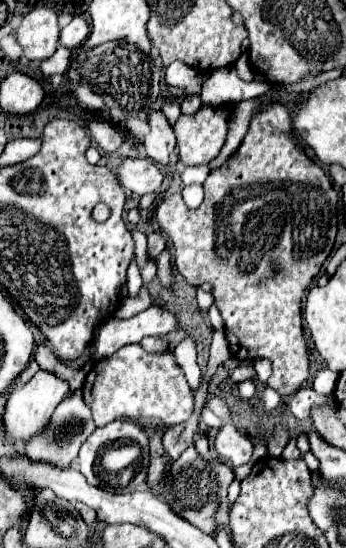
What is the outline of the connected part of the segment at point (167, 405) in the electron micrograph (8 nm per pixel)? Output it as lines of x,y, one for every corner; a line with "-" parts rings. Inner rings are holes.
141,344
123,346
113,356
95,362
93,368
91,368
91,372
85,378
85,384
83,384
83,400
91,408
93,420
95,420
97,426
105,426
105,424
113,422
119,416
161,418
167,426
171,426
171,424
185,422
193,414
193,390
189,388
189,384
185,380
185,374
181,372
181,368
175,364
173,354
171,352
147,354
141,348

